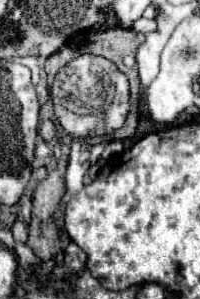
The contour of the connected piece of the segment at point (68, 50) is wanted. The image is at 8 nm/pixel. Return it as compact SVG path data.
M117 26L117 28L111 28L111 30L85 32L85 34L79 34L77 38L73 38L73 40L69 40L61 50L57 50L57 52L55 52L53 56L49 56L47 62L45 62L45 72L47 72L47 76L49 76L49 82L53 82L57 70L59 70L63 64L67 64L69 60L73 60L73 52L89 52L89 54L105 56L105 58L109 58L113 64L117 64L117 68L129 78L129 82L131 82L131 112L129 112L129 116L127 116L125 126L123 126L121 130L117 130L115 134L111 134L111 136L95 138L95 142L109 142L109 140L113 140L113 138L119 138L119 140L131 138L131 136L135 134L135 130L137 130L137 122L139 122L139 74L137 74L135 52L137 52L139 44L143 44L143 40L145 40L145 36L143 36L141 32L127 30L127 28L119 28L119 26Z

